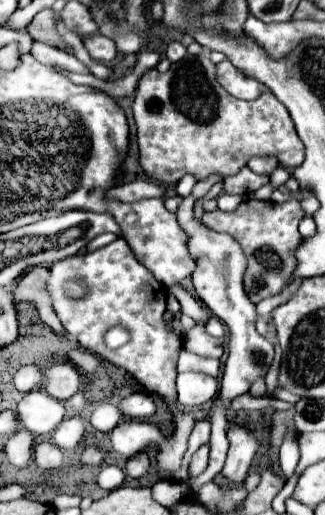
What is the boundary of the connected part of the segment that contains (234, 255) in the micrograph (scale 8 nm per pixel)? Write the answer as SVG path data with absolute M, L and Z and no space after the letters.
M192 194L184 198L176 210L176 218L180 228L186 232L188 238L188 252L192 254L196 262L196 270L192 272L192 284L200 300L210 308L214 316L218 316L230 330L230 342L228 342L228 360L224 366L224 376L220 384L218 398L224 404L230 404L236 396L246 394L250 390L250 384L258 378L264 376L268 366L272 364L274 358L274 346L270 340L260 336L254 328L256 324L256 306L248 300L244 286L242 286L242 274L246 266L246 258L242 254L240 244L222 232L214 232L206 224L198 222L194 218L195 200Z

